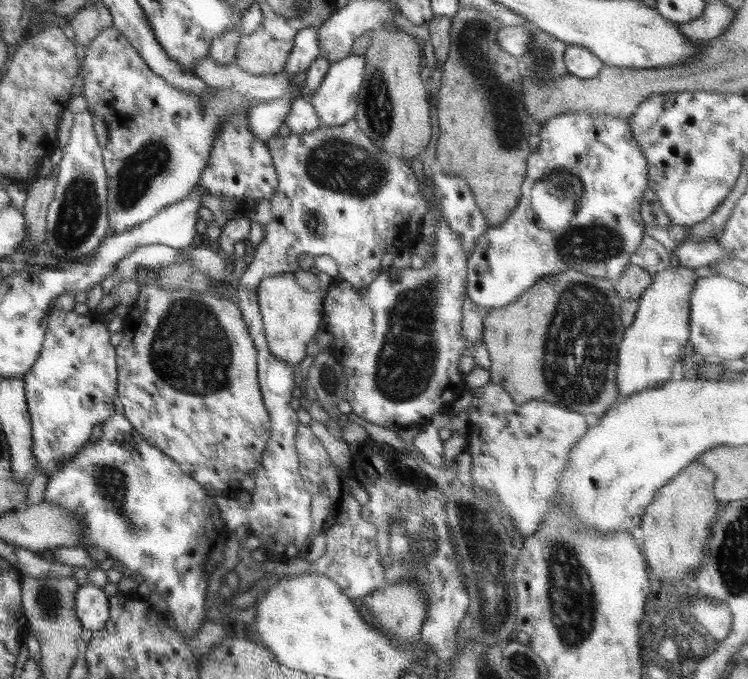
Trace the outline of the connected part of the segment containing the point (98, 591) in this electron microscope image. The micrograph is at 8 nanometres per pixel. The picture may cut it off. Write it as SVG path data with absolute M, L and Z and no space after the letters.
M84 584L76 591L74 610L84 630L101 630L109 619L109 597L103 587Z

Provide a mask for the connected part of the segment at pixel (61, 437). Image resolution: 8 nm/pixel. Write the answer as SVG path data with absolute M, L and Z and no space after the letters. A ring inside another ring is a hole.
M54 306L50 311L50 314L48 314L47 329L41 354L38 356L38 360L35 360L34 366L32 366L32 368L30 368L30 370L23 376L25 398L31 418L32 441L34 441L34 444L32 444L32 451L34 451L34 468L35 470L44 469L48 478L50 478L50 475L52 475L54 471L58 471L58 469L62 467L62 465L70 459L74 453L82 451L82 447L90 442L92 439L90 435L95 424L104 424L104 422L108 421L110 415L115 412L114 400L118 398L119 394L117 388L117 348L112 346L110 336L111 333L107 329L106 321L95 319L91 315L86 316L83 309L67 311Z

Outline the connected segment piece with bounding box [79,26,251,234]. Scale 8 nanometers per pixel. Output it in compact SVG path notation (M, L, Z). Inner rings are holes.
M113 26L100 32L84 50L85 58L79 64L84 74L82 97L88 101L88 112L104 119L108 125L108 145L103 149L103 164L108 178L108 226L114 230L113 234L122 234L150 220L165 206L188 196L208 165L214 136L218 136L222 124L234 114L249 110L250 101L232 88L207 86L204 101L177 90L152 72L130 42ZM120 114L126 116L124 126L120 123Z

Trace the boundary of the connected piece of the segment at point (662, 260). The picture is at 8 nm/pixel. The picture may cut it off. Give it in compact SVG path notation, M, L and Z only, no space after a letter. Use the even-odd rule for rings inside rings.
M645 234L640 246L630 257L630 263L645 268L652 276L670 266L671 251L656 241L653 237Z

